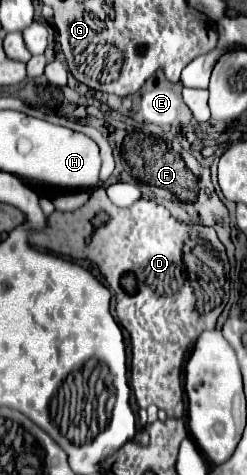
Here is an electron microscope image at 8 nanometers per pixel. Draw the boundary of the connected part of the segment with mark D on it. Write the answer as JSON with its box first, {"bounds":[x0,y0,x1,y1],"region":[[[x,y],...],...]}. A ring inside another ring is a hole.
{"bounds":[29,188,225,418],"region":[[[95,188],[91,192],[91,200],[83,208],[75,212],[55,212],[47,216],[47,226],[43,230],[29,232],[29,242],[33,246],[71,256],[73,260],[91,260],[99,266],[103,278],[115,294],[117,318],[131,338],[131,388],[137,404],[139,408],[155,404],[159,410],[165,410],[169,418],[181,418],[185,410],[181,370],[189,348],[205,328],[215,328],[215,322],[225,308],[225,302],[215,302],[215,306],[195,310],[195,294],[191,294],[191,286],[187,286],[187,270],[183,270],[183,242],[187,242],[187,238],[191,238],[191,226],[177,222],[161,204],[139,198],[131,204],[131,208],[119,208],[107,198],[103,188]],[[99,212],[109,216],[109,224],[103,228],[95,228],[91,224],[91,218]]]}

